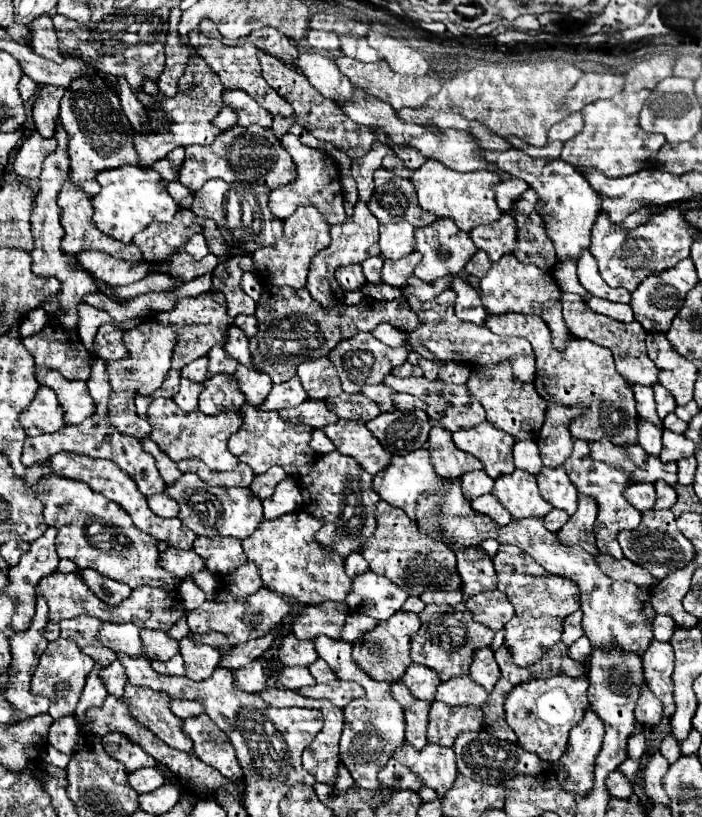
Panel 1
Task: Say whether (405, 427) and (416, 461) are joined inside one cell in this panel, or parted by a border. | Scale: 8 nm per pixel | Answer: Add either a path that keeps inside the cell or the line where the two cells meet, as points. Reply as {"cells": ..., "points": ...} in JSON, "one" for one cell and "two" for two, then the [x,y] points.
{"cells":"two","points":[[392,455],[404,456],[410,454],[411,452],[416,452],[417,450],[426,447]]}

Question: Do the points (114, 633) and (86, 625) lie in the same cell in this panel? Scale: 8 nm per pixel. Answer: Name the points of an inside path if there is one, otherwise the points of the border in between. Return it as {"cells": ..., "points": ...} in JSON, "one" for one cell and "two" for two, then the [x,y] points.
{"cells":"two","points":[[103,622],[100,632],[97,634],[97,638],[107,648],[110,648],[117,655]]}

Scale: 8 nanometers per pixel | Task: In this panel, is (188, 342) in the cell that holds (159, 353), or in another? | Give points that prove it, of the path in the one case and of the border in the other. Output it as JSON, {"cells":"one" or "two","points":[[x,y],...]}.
{"cells":"two","points":[[153,392],[160,389],[163,380],[169,373],[172,353],[178,340],[177,327],[174,324],[162,323],[155,317]]}

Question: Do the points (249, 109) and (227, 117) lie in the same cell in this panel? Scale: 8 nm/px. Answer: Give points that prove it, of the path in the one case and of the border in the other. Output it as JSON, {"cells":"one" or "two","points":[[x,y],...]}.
{"cells":"two","points":[[224,103],[230,104],[230,107],[235,108],[235,110],[237,111],[237,124]]}

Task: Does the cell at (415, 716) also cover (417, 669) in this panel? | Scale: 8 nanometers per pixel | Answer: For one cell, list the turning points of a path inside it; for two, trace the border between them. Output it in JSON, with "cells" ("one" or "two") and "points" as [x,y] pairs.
{"cells":"two","points":[[400,681],[402,683],[405,683],[406,687],[409,687],[409,690],[419,700],[426,700],[427,702],[431,703]]}

